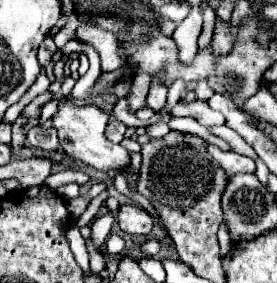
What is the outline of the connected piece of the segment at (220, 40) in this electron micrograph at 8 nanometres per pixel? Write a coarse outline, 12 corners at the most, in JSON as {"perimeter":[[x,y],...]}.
{"perimeter":[[216,18],[210,50],[216,58],[234,48],[238,28]]}

